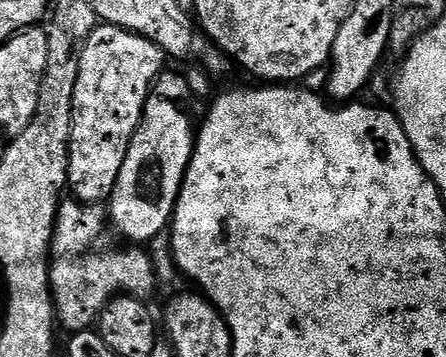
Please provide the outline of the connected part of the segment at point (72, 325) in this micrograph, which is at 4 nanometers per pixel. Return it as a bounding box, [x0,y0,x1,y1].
[50,197,156,332]

